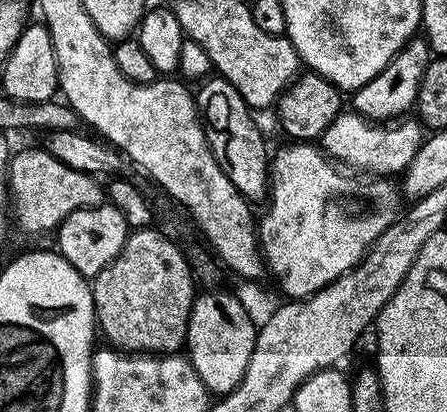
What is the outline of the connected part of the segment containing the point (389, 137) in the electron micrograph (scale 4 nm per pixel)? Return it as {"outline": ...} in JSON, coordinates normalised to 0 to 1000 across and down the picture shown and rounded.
{"outline":[[[792,267],[761,269],[758,282],[720,320],[720,367],[743,391],[761,400],[779,398],[767,400],[779,410],[814,408],[821,422],[875,422],[866,417],[888,415],[895,420],[924,388],[951,337],[949,303],[935,289],[911,289],[902,286],[872,306],[859,306],[855,299],[823,291]]]}

